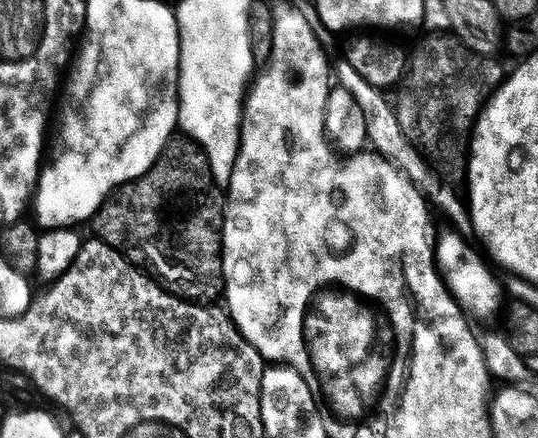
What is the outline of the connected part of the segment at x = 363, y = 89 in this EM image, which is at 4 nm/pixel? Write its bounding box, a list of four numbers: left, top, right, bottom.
[334,61,472,236]

